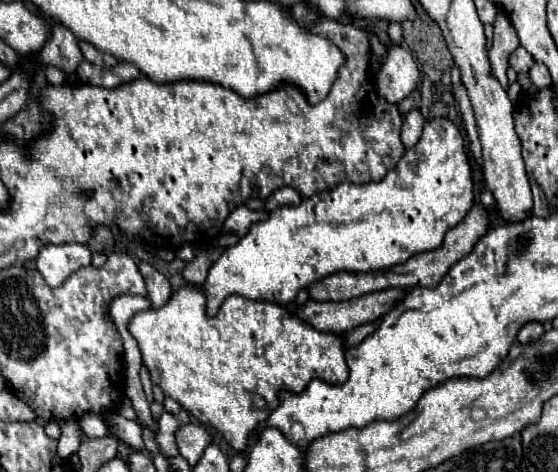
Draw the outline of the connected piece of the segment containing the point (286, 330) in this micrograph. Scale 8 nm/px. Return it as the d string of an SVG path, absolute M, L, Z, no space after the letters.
M183 285L163 307L135 313L127 323L127 329L139 343L143 365L149 369L153 385L159 385L165 397L173 397L197 421L217 429L235 449L243 449L255 425L265 421L271 409L279 405L279 389L299 393L313 377L333 385L347 381L349 369L337 335L311 329L311 325L291 317L291 313L281 305L249 299L241 301L241 297L229 297L229 313L209 317L205 313L205 297L201 297L201 293L203 291L195 289L195 285Z

